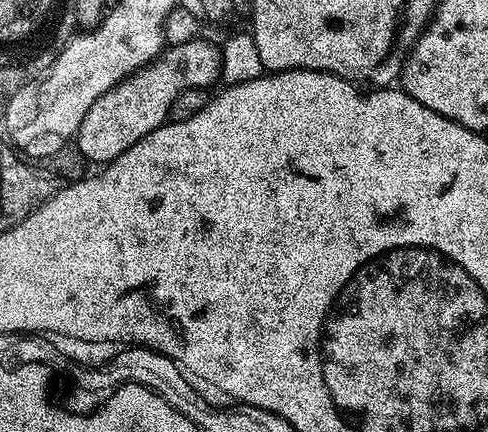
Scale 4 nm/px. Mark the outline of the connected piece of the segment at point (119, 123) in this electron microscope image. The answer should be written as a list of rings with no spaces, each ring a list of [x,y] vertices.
[[[206,37],[185,41],[185,45],[168,46],[159,52],[151,63],[146,63],[140,71],[135,71],[128,79],[107,91],[94,96],[93,105],[89,105],[83,120],[78,125],[73,143],[83,154],[88,164],[112,163],[125,149],[133,149],[141,137],[153,133],[153,129],[168,122],[173,100],[177,93],[185,89],[211,89],[220,82],[222,73],[222,53],[218,46],[211,44]]]

